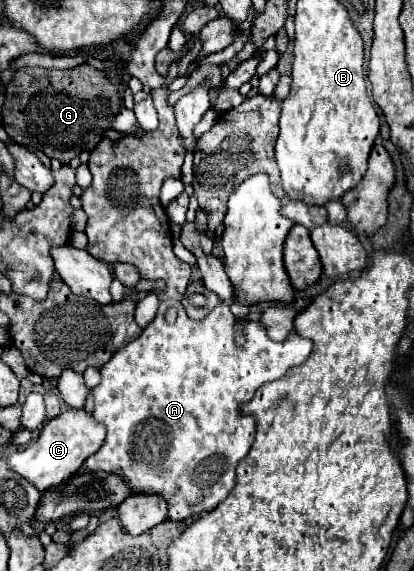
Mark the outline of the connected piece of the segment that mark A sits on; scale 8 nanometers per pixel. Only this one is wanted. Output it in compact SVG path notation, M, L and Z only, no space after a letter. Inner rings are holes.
M162 300L156 318L144 328L142 336L136 338L136 340L132 340L128 346L120 348L120 350L112 356L112 360L110 360L106 366L100 368L100 372L102 372L102 382L100 382L100 386L96 386L96 388L92 390L92 394L94 394L94 418L106 426L106 440L104 440L102 448L86 460L86 466L96 466L96 470L90 470L90 472L102 472L102 470L104 470L104 472L110 472L110 474L118 476L120 480L124 480L124 484L126 484L132 492L140 492L140 494L158 494L158 496L162 496L162 498L166 500L166 504L168 504L168 518L174 520L174 522L186 520L186 518L190 518L190 516L206 514L206 512L210 512L210 510L214 510L214 508L230 494L230 490L234 488L234 480L236 480L236 466L238 466L238 462L250 452L252 442L254 442L254 434L256 434L256 420L254 420L254 416L244 416L244 414L240 414L240 406L246 404L246 402L250 402L252 396L256 394L256 390L258 390L264 382L282 378L292 366L300 366L300 364L310 356L310 352L312 352L310 340L300 338L296 332L290 332L288 338L286 338L284 342L272 342L272 340L266 336L266 330L264 330L264 326L262 326L260 322L246 322L242 328L238 328L236 322L238 322L238 320L236 320L234 314L230 312L228 304L224 304L224 302L220 302L220 304L218 304L208 316L204 316L202 320L190 320L188 314L186 314L186 310L184 310L184 306L182 306L180 302L176 302L176 300ZM170 306L174 306L177 312L176 322L174 322L172 326L164 322L164 314L166 314L166 310L168 310ZM236 330L242 330L244 336L246 336L246 344L244 344L242 348L238 348L238 346L234 344L234 332L236 332Z

